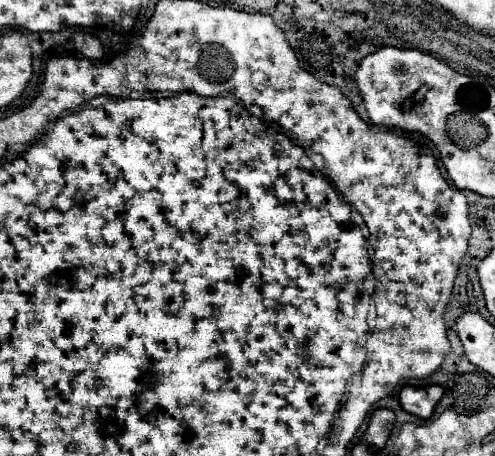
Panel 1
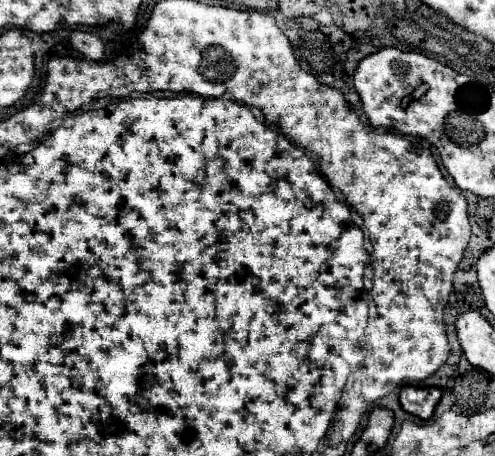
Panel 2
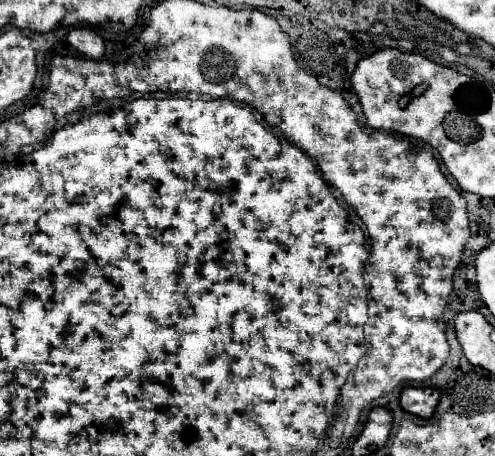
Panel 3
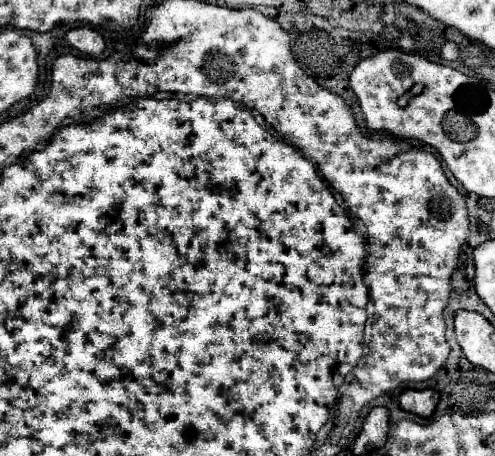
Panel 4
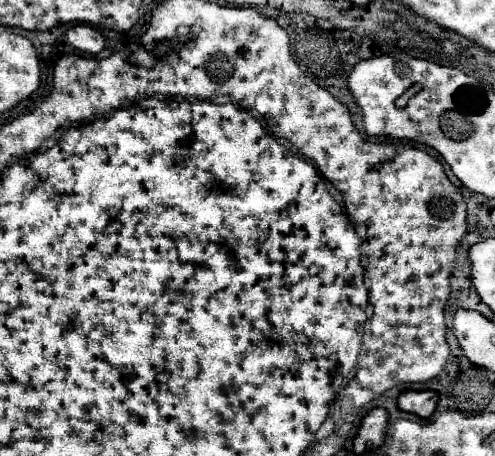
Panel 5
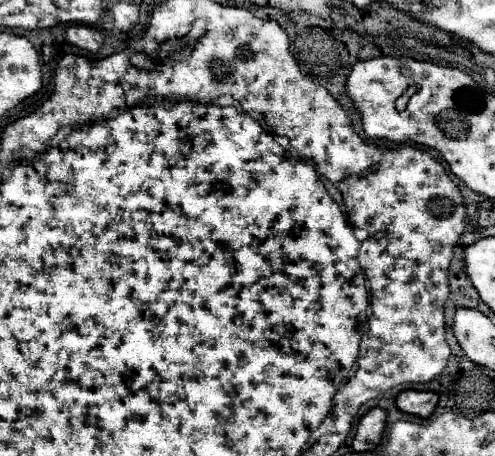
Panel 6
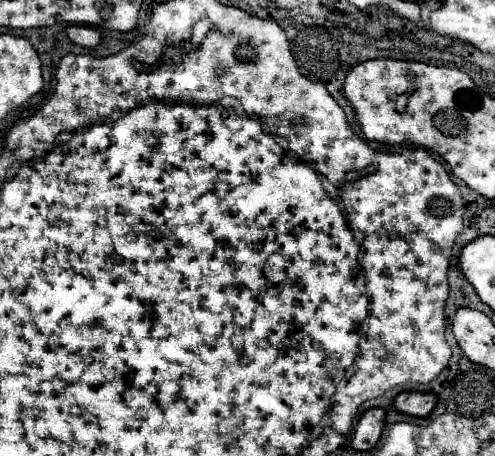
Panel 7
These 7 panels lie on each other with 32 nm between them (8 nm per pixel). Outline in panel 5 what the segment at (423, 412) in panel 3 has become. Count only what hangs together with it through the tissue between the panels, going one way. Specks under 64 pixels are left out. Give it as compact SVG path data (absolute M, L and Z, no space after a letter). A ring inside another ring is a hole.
M406 390L398 396L398 408L410 414L416 414L420 418L432 416L434 408L438 404L438 392L432 390Z

